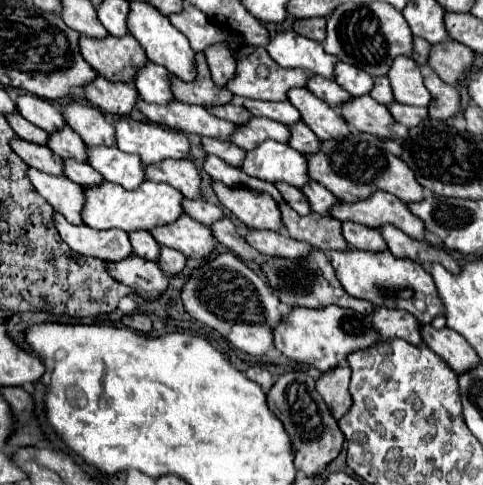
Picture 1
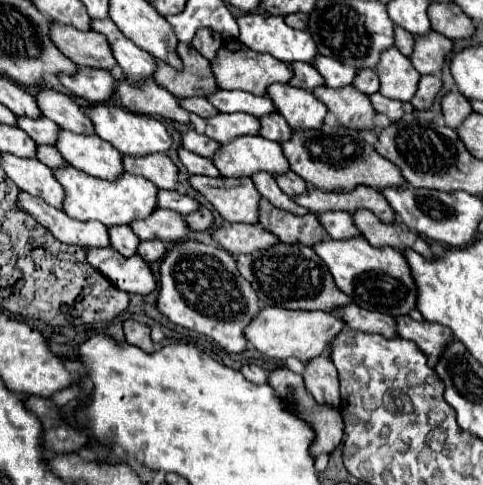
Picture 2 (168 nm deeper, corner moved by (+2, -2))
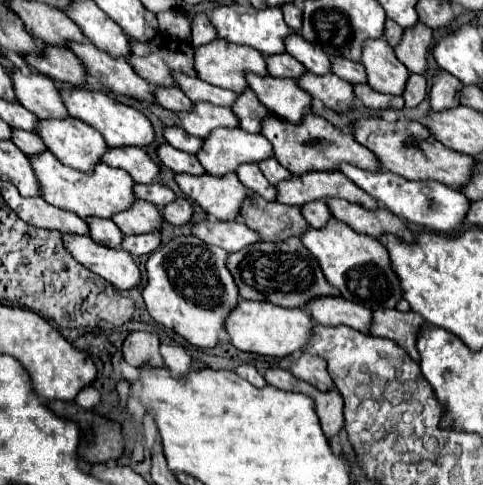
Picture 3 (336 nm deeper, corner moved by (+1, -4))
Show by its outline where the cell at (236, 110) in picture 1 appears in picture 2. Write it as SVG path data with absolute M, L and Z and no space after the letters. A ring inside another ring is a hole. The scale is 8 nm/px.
M186 97L186 99L180 99L180 107L190 111L190 113L196 113L196 115L200 115L204 119L218 113L204 97Z

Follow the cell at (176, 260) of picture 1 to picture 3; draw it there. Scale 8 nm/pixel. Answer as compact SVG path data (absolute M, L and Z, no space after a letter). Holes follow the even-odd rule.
M145 233L145 235L127 235L123 239L123 249L129 251L131 255L151 255L157 247L161 245L161 235L159 233Z

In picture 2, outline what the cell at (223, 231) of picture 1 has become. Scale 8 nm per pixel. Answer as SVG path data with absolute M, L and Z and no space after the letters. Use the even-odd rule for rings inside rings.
M202 207L202 209L198 209L198 211L190 213L190 215L186 215L184 221L186 221L186 225L188 225L192 231L206 231L206 229L210 229L212 223L214 223L212 213L210 213L206 207Z

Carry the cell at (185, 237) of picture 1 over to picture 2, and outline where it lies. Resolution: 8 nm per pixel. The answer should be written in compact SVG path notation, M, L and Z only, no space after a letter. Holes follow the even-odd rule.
M156 207L146 219L136 219L130 223L130 229L140 239L160 239L164 243L182 241L188 235L188 225L180 213L170 209Z

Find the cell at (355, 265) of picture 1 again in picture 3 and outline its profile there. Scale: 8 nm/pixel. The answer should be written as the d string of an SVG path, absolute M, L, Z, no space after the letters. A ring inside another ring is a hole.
M335 219L323 229L311 227L309 231L303 233L301 241L311 251L311 255L319 261L331 285L337 287L341 291L341 297L345 297L347 301L359 303L375 311L375 307L395 309L397 303L403 299L401 281L389 261L387 249L379 239L355 233L349 225Z

